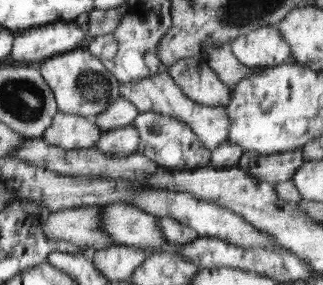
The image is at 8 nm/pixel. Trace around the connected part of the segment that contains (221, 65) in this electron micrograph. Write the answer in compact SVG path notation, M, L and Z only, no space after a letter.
M230 42L221 45L217 49L214 49L212 53L207 56L207 66L214 71L215 74L225 82L229 87L233 84L237 84L241 79L250 74L259 74L264 71L265 68L252 68L249 69L245 65L242 65L231 52Z

